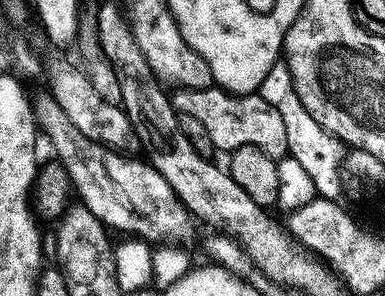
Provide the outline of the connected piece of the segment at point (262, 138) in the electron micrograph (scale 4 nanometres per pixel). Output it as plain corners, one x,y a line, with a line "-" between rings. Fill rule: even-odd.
176,88
170,94
171,106
180,115
193,115
209,131
209,139
213,139
216,150
234,151
241,147
260,149
265,155
276,159
288,156
285,125
281,123
281,115
273,107
265,103
258,95
236,95
224,89

